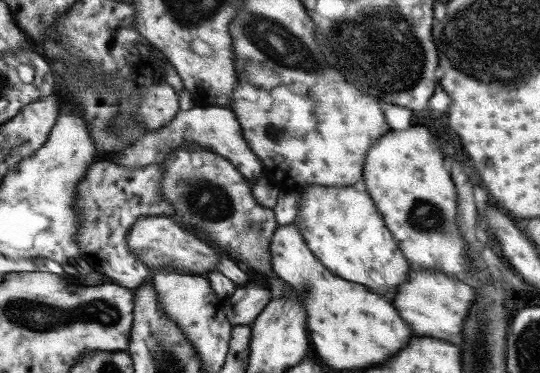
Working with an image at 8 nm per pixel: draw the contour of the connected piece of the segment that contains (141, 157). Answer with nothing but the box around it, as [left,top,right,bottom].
[108,104,263,184]

